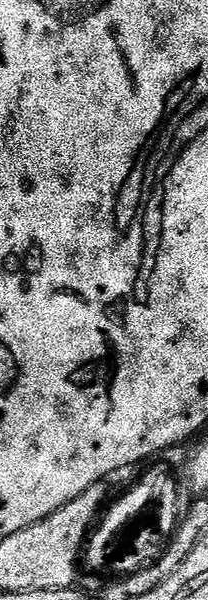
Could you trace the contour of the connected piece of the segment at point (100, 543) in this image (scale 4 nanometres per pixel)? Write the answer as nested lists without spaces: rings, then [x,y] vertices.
[[[157,461],[153,467],[149,468],[147,473],[142,477],[141,481],[129,492],[127,492],[109,511],[104,514],[101,527],[94,530],[86,544],[83,561],[84,564],[93,571],[119,571],[115,573],[130,573],[138,570],[147,562],[156,558],[157,539],[156,532],[152,529],[141,529],[133,537],[133,548],[125,549],[121,541],[128,533],[127,520],[133,519],[137,515],[137,511],[144,509],[145,505],[152,501],[163,481],[167,480],[173,467],[164,461]]]

